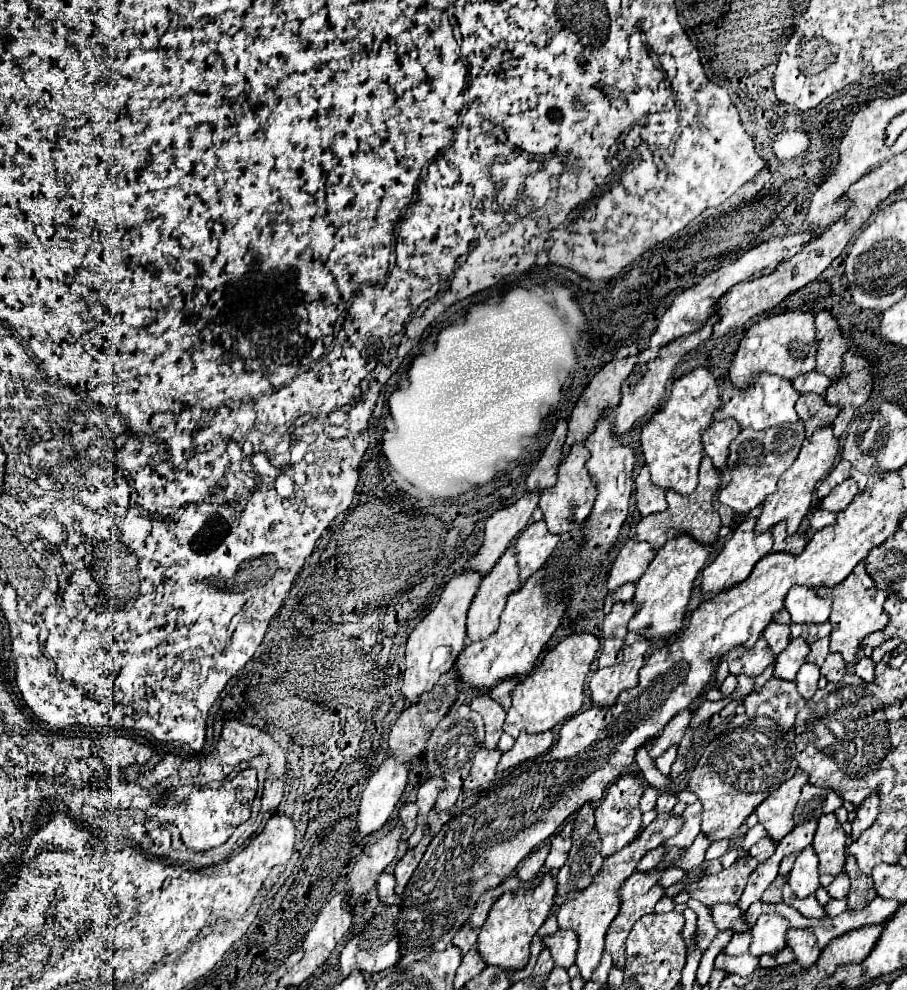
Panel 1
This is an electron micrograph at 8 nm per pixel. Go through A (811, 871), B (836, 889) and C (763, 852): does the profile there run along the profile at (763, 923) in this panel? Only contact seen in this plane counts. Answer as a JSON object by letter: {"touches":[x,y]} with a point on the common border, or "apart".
{"A":"apart","B":"apart","C":"apart"}

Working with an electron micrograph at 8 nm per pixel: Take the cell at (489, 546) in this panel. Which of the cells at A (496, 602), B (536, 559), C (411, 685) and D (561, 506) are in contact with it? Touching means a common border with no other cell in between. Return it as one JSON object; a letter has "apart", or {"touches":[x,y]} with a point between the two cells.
{"A":{"touches":[497,560]},"B":{"touches":[521,532]},"C":{"touches":[476,570]},"D":{"touches":[539,497]}}

